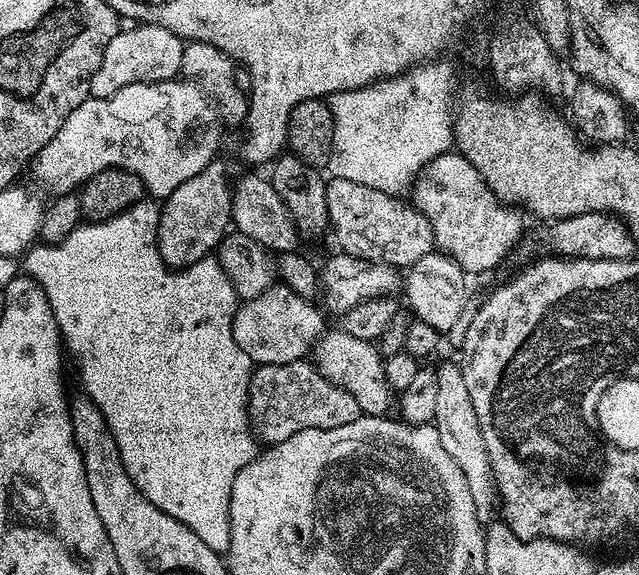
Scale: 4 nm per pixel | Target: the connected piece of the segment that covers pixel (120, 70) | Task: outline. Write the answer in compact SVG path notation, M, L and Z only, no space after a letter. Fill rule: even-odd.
M138 23L126 27L117 32L111 42L107 42L107 50L103 50L103 62L99 62L99 70L95 70L91 78L90 97L98 100L123 90L123 86L178 79L185 46L186 41L180 36L158 24Z

